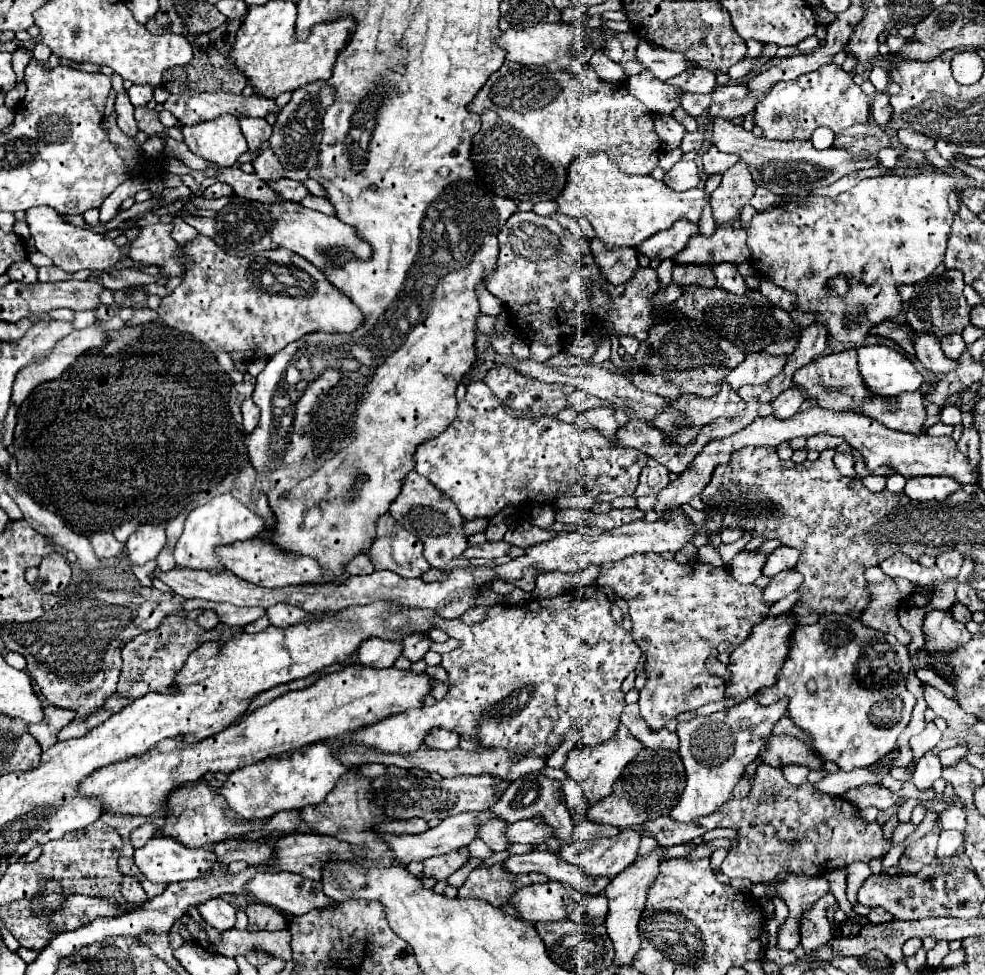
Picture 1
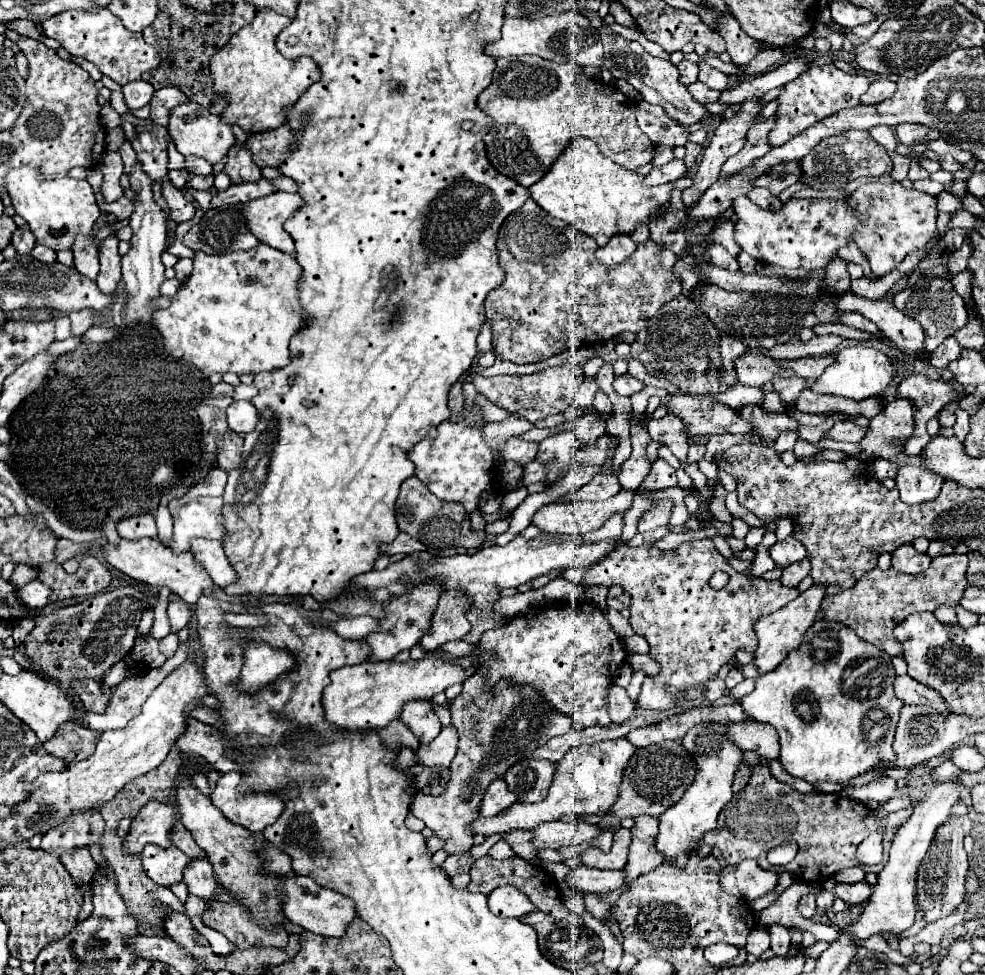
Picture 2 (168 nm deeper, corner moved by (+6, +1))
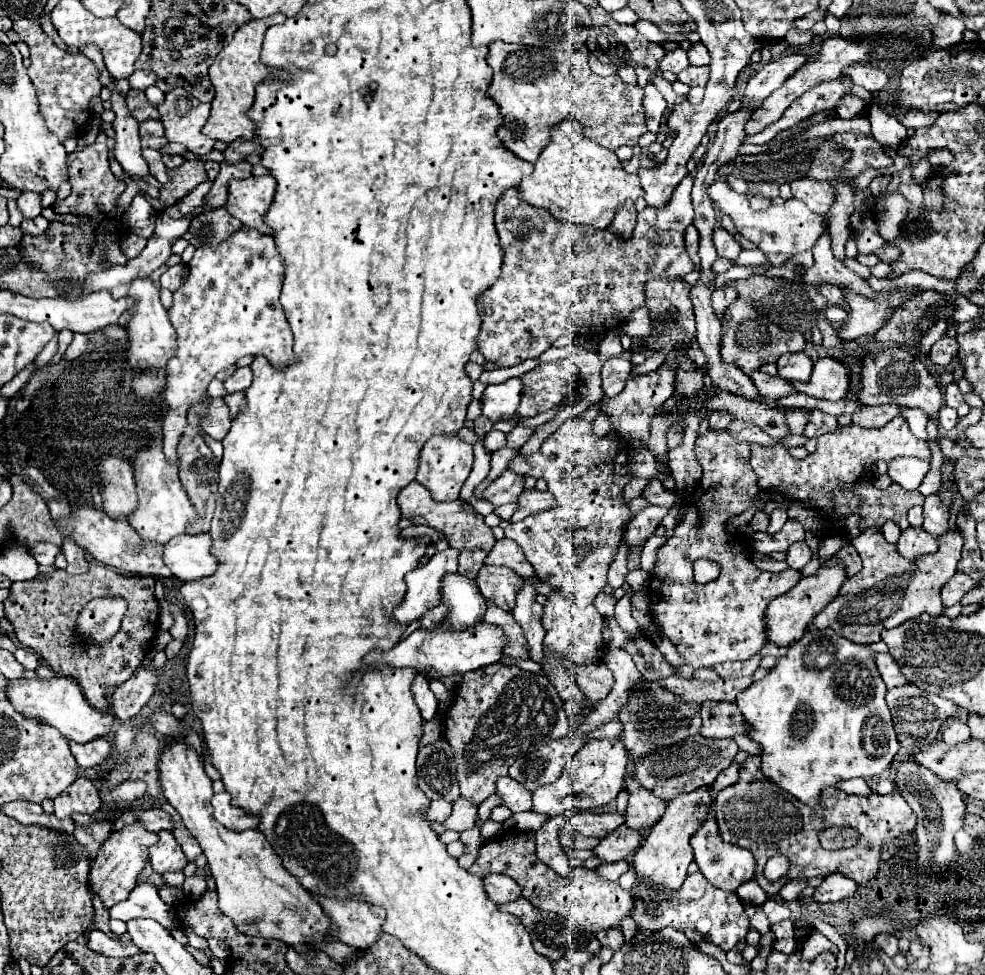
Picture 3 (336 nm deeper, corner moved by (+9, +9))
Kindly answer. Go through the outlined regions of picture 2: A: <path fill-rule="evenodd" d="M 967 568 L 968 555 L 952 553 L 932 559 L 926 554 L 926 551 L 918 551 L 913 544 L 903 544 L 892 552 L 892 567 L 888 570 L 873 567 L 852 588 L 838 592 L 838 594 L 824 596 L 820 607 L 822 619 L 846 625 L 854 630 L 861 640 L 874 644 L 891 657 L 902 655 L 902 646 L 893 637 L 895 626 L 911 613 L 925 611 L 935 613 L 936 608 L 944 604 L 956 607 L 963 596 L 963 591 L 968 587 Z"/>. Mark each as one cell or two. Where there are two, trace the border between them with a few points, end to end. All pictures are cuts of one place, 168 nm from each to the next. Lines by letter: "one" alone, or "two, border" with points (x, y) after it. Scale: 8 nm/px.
A: two, border (932, 559), (924, 571), (915, 574), (905, 573), (892, 567)

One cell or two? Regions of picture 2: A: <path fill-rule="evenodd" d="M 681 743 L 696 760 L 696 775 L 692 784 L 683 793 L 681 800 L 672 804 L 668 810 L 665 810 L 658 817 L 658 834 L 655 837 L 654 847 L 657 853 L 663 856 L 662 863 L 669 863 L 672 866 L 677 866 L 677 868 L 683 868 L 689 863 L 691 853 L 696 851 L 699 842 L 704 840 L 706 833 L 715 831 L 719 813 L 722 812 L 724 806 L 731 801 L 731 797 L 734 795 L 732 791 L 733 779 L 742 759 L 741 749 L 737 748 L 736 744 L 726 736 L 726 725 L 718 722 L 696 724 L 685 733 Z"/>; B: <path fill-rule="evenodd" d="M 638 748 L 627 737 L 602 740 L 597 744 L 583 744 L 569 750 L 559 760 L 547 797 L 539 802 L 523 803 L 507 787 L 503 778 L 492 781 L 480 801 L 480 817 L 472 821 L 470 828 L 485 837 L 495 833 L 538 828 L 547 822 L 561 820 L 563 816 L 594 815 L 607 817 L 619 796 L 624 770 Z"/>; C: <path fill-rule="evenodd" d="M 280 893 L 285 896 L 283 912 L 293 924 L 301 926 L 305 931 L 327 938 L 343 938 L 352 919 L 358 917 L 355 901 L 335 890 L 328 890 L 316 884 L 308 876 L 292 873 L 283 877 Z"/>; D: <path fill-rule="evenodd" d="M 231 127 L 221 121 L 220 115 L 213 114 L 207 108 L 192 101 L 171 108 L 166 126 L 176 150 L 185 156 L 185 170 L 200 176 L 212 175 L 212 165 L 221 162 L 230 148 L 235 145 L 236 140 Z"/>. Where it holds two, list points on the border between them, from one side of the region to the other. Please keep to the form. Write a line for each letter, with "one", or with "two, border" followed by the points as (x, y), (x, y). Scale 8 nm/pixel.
A: one
B: two, border (518, 801), (493, 816), (480, 817)
C: one
D: two, border (185, 157), (192, 154), (199, 155), (212, 164)

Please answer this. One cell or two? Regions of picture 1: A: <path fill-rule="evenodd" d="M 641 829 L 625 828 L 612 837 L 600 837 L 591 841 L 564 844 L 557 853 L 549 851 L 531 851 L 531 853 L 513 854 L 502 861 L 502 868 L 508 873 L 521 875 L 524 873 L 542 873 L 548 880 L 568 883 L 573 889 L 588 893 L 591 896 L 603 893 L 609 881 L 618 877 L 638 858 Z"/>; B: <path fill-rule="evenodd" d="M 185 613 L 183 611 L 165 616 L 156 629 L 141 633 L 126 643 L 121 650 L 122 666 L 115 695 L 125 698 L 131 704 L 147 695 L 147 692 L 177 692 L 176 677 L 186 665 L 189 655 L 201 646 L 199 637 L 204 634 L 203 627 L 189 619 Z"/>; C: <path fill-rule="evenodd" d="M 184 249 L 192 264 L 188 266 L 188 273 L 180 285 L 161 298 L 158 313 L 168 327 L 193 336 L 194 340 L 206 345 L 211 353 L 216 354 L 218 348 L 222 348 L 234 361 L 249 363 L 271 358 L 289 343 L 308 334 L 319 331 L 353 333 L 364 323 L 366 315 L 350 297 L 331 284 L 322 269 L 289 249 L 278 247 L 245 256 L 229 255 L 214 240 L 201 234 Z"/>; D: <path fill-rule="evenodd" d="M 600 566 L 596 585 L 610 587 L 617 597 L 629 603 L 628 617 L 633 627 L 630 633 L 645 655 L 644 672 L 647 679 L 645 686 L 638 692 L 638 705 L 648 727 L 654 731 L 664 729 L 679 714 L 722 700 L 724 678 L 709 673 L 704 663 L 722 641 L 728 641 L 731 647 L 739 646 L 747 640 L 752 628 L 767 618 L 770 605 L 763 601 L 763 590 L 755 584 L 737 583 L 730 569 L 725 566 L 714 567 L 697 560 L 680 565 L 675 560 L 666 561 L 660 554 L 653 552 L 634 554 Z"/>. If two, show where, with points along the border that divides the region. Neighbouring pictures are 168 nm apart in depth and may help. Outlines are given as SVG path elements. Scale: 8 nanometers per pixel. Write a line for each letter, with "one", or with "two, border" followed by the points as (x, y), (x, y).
A: two, border (555, 854), (562, 860), (574, 864), (589, 876), (605, 876), (609, 880)
B: one
C: one
D: one

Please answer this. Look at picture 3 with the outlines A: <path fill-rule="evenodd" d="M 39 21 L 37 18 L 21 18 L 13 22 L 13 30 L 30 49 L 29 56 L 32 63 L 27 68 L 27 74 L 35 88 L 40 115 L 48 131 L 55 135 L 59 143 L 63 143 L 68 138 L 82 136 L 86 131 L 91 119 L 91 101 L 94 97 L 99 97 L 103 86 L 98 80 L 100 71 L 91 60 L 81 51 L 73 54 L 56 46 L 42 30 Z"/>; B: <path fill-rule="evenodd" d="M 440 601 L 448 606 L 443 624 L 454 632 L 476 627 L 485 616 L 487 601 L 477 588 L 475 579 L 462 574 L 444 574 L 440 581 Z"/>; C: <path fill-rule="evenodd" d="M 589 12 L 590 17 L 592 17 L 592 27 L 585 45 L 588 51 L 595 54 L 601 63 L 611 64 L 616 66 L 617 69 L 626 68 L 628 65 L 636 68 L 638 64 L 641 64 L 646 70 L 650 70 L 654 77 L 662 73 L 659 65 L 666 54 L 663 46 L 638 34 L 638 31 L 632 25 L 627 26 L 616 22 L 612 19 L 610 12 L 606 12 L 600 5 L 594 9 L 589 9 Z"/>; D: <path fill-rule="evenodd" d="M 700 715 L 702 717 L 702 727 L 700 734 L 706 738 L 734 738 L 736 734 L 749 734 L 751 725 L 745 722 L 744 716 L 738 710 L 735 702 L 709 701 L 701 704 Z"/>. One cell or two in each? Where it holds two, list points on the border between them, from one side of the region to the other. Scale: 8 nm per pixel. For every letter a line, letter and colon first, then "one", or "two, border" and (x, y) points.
A: one
B: one
C: one
D: one

